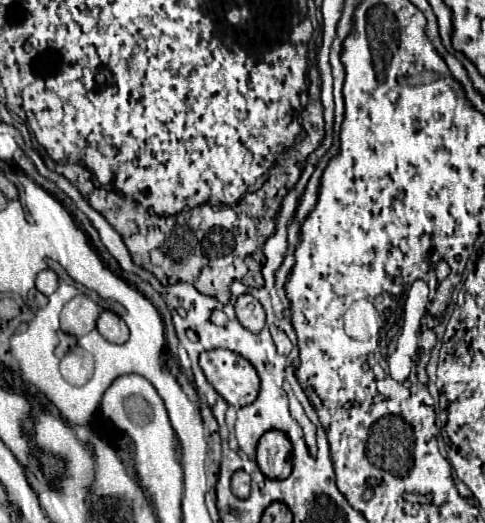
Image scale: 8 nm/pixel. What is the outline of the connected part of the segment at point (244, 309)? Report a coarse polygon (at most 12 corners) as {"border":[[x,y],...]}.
{"border":[[251,294],[237,298],[235,314],[251,332],[265,326],[265,310]]}

